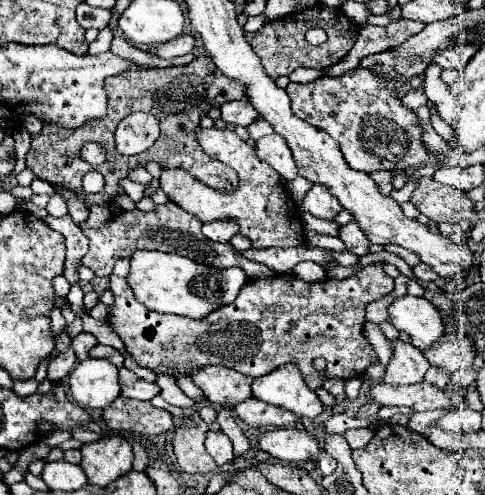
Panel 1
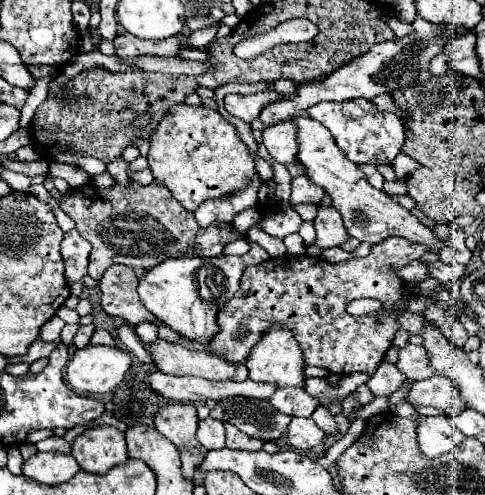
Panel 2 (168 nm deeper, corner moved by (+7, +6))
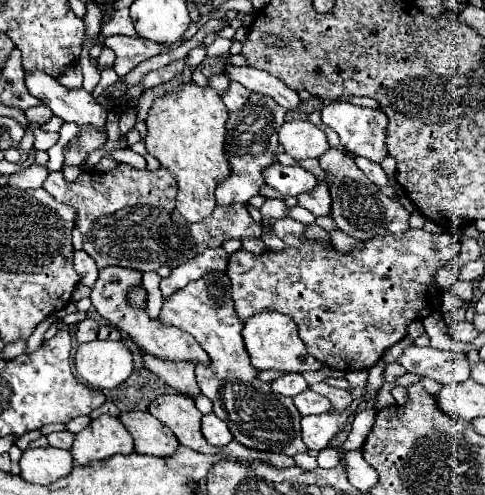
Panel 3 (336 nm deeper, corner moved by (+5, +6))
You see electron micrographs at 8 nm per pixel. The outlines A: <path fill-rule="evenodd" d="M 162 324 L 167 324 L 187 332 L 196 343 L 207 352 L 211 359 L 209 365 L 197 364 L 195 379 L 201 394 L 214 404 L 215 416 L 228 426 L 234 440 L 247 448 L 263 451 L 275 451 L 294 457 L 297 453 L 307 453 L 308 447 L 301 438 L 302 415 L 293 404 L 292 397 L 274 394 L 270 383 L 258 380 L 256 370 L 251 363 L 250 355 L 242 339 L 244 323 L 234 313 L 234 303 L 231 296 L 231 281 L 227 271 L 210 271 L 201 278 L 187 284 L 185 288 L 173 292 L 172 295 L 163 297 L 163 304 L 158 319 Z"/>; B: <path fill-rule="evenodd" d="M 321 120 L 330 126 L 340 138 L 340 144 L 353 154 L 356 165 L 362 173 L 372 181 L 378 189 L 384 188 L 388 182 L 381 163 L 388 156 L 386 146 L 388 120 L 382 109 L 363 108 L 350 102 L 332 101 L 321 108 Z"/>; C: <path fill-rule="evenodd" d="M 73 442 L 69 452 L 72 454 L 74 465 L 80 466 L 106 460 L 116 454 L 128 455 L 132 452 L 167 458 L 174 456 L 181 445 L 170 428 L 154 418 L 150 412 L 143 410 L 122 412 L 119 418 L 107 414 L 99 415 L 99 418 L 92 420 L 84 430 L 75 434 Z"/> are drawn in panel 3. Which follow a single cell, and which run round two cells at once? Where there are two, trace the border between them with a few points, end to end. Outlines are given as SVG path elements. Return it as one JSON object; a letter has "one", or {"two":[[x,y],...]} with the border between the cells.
{"A":"one","B":{"two":[[355,157],[362,156],[380,164]]},"C":{"two":[[119,418],[123,427],[131,435],[134,451]]}}

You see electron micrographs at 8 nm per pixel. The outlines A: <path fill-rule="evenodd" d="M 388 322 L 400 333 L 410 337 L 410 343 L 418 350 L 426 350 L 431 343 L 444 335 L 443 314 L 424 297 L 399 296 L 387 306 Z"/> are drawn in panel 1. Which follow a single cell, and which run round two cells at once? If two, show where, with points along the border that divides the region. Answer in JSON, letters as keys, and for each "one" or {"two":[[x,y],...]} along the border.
{"A":"one"}

